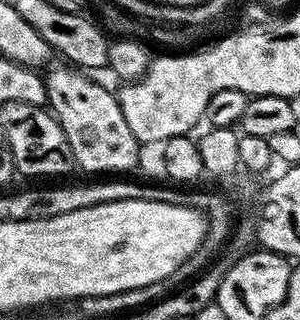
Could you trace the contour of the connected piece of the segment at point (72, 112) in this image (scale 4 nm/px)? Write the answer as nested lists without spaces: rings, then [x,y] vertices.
[[[73,65],[61,66],[51,66],[45,72],[46,102],[64,129],[68,145],[72,145],[75,164],[91,171],[94,177],[118,177],[133,172],[130,170],[138,163],[140,144],[124,119],[117,94],[89,79],[85,70]]]

